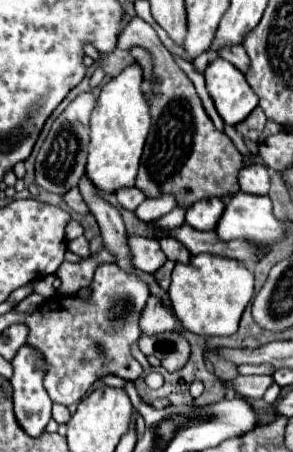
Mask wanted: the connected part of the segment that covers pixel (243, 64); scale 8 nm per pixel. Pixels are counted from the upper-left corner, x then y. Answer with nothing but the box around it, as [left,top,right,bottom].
[217,45,249,73]

